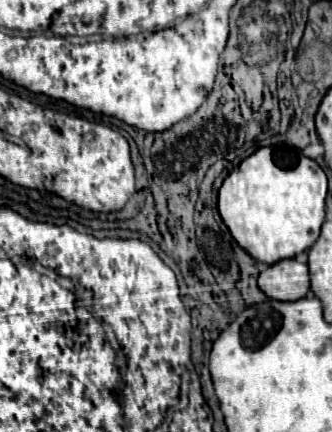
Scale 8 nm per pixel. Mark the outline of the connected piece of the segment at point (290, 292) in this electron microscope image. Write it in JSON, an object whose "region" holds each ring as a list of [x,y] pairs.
{"region":[[[283,259],[265,267],[259,275],[259,287],[277,301],[297,301],[309,293],[307,265],[297,259]]]}

